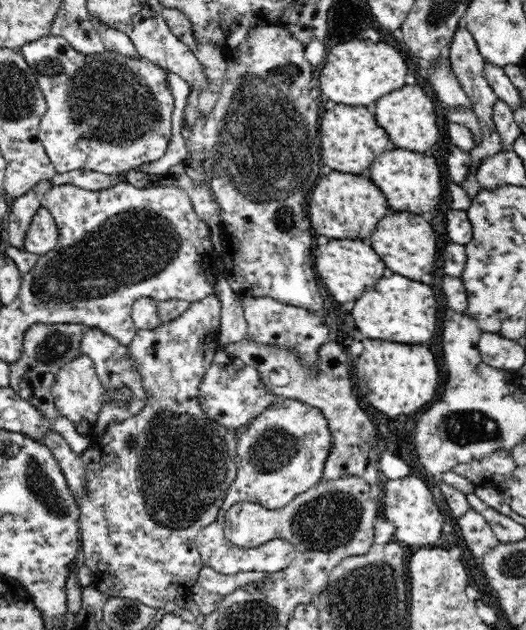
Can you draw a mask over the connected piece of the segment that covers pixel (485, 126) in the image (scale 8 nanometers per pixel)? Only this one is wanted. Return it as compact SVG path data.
M458 26L454 36L451 40L451 44L446 48L445 53L449 58L451 68L455 72L456 78L463 87L465 93L470 97L470 102L472 103L472 110L478 116L478 121L481 125L482 132L482 143L476 145L474 150L470 151L470 157L472 160L470 162L470 173L469 176L461 183L462 189L468 193L468 196L472 199L482 190L480 183L478 183L478 165L482 159L486 157L494 156L498 152L502 152L501 137L499 136L496 125L494 125L494 103L498 100L494 89L488 84L486 77L484 76L484 65L485 60L483 56L479 53L476 41L472 36L472 33L466 28Z

